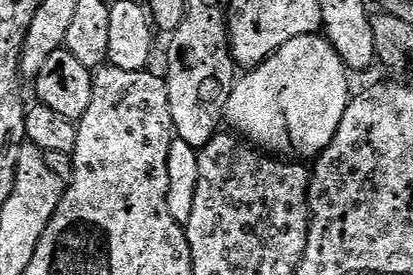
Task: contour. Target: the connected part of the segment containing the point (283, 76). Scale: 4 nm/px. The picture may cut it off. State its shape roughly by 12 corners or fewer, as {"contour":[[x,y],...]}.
{"contour":[[325,36],[235,80],[225,124],[286,159],[330,146],[352,96]]}

